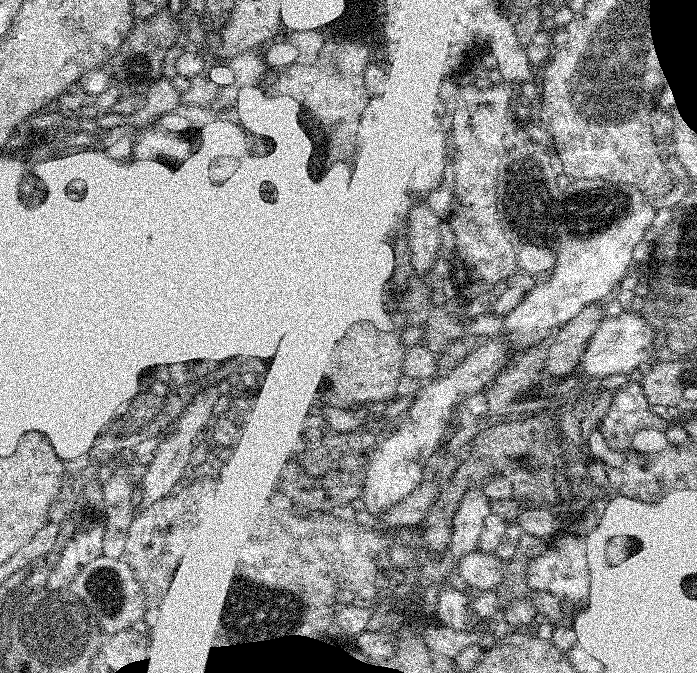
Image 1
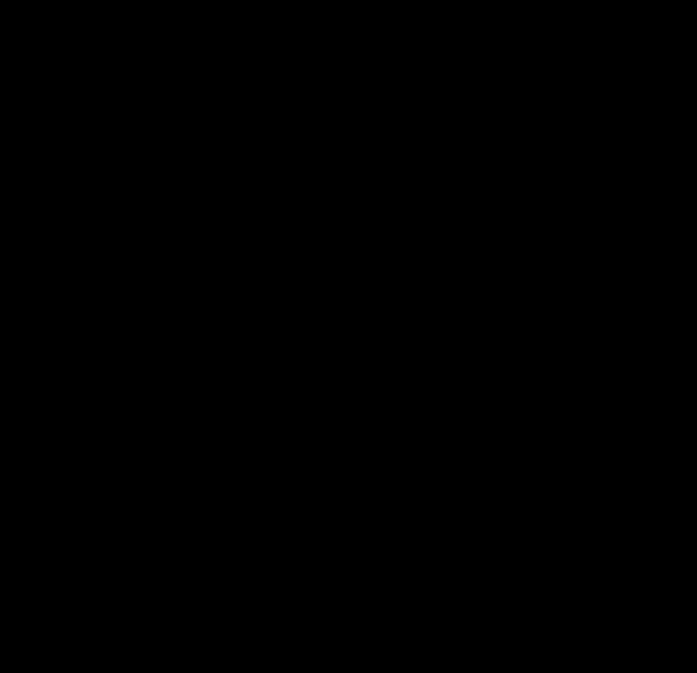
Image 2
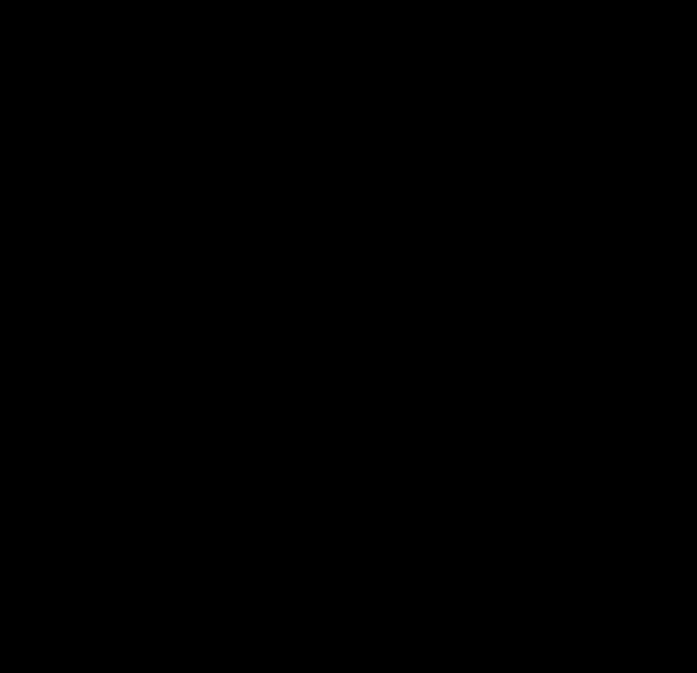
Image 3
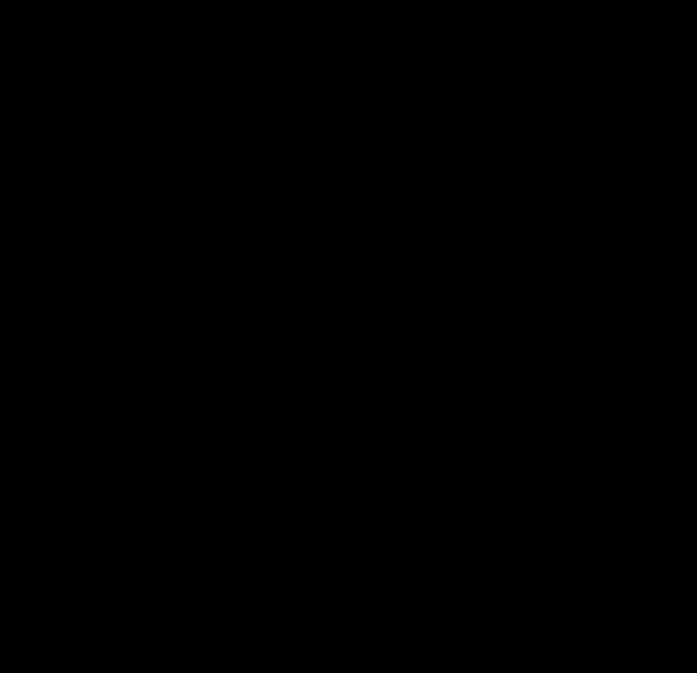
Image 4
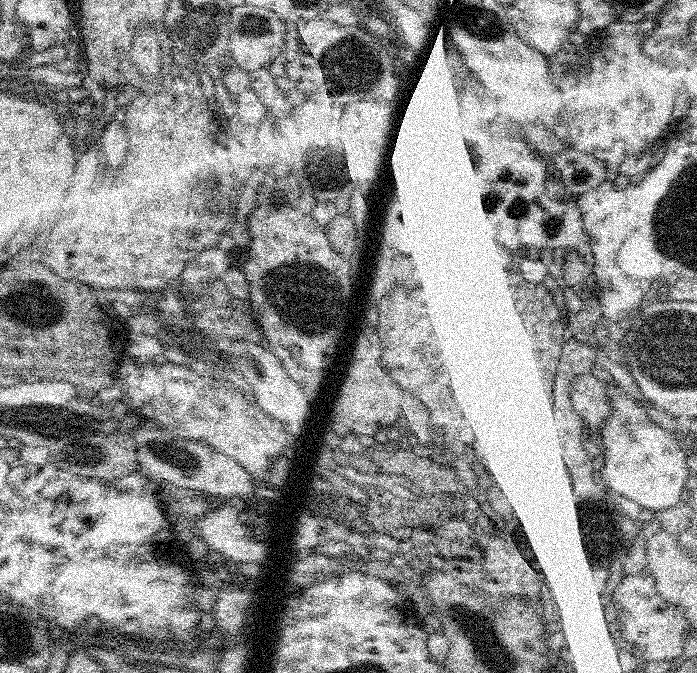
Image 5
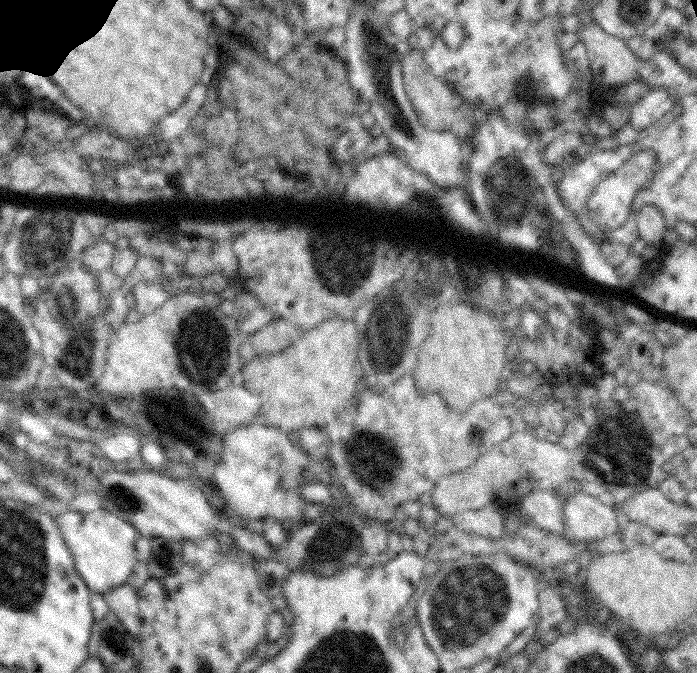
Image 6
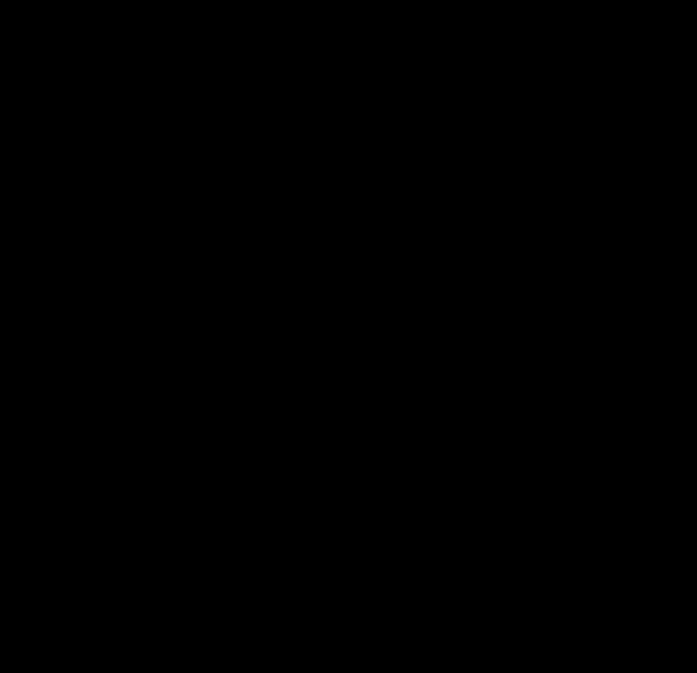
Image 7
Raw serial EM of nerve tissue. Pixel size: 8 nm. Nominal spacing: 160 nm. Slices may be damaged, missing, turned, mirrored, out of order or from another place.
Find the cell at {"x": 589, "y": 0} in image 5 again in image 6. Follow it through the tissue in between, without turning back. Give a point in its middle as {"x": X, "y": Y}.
{"x": 122, "y": 600}

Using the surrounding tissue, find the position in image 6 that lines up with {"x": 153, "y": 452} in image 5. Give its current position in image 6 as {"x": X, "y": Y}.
{"x": 422, "y": 131}

